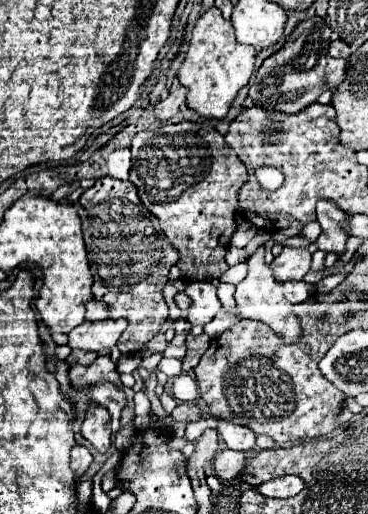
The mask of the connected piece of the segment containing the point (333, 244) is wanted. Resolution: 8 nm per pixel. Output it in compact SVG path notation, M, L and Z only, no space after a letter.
M321 199L317 203L317 221L321 225L321 237L315 243L317 251L325 251L325 253L335 253L335 255L343 255L345 253L345 243L349 239L347 231L343 229L347 215L343 215L343 211L331 203Z

